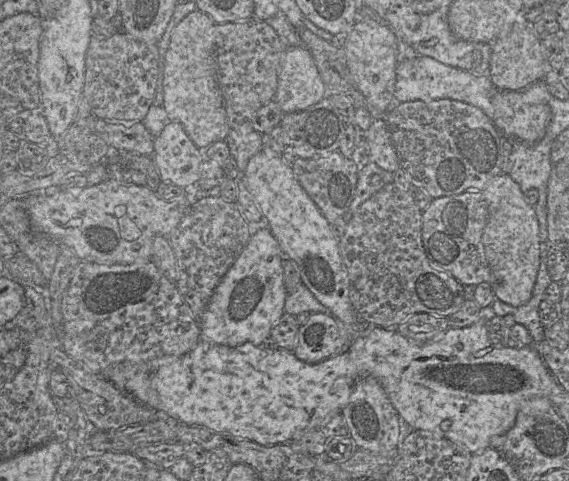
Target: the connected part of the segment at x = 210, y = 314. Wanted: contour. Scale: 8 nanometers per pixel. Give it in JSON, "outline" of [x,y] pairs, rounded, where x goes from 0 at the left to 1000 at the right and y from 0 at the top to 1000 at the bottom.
{"outline":[[[446,472],[429,518],[380,595],[351,669],[353,705],[402,721],[431,711],[462,719],[476,684],[499,649],[504,607],[496,545],[499,530],[489,501],[466,472]]]}

